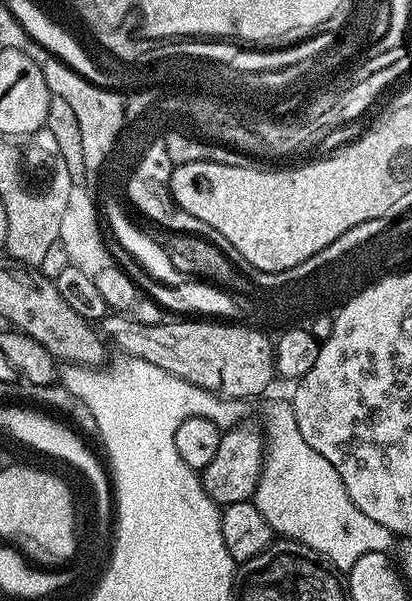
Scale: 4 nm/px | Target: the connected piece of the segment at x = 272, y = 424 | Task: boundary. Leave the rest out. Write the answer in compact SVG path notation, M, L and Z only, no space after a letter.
M290 403L268 406L265 440L263 473L257 482L253 503L257 510L261 510L265 522L269 522L272 533L309 546L309 550L313 550L318 556L328 560L333 568L340 570L351 569L365 554L373 551L390 553L396 547L395 533L381 526L381 522L373 522L373 518L357 510L353 498L349 498L349 490L345 490L345 482L341 482L341 474L337 474L330 462L321 458L321 454L317 454L317 450L313 450L313 446L309 446L305 438L301 438L301 430L297 430L295 410Z

